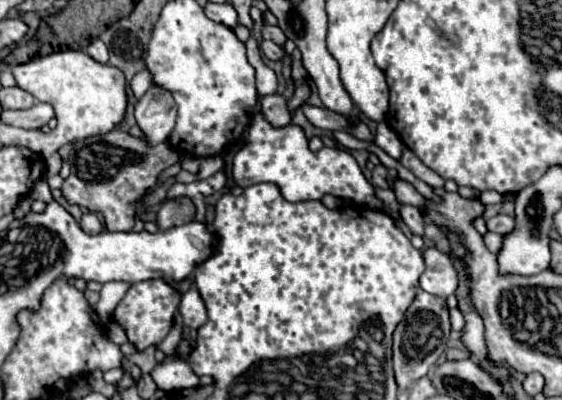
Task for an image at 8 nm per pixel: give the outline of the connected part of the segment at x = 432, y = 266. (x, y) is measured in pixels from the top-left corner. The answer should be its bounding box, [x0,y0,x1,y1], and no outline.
[421,247,457,297]

